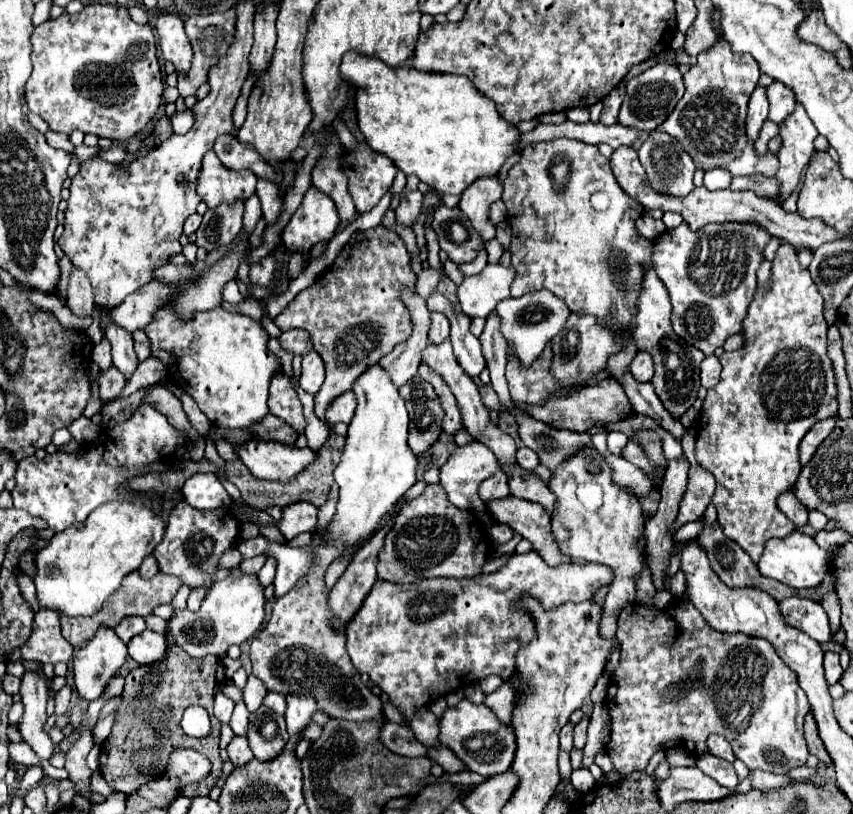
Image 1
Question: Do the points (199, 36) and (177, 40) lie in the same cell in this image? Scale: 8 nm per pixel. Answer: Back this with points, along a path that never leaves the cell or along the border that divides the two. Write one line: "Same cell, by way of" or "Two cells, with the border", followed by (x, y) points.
Two cells, with the border (178, 74), (188, 73), (190, 71), (191, 63), (193, 60), (192, 45), (190, 44), (190, 39), (188, 38), (188, 36), (186, 36), (184, 21)

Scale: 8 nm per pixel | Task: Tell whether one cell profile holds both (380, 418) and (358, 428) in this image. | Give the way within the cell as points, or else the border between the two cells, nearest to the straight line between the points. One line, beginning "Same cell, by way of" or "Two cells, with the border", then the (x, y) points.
Same cell, by way of (369, 427)

